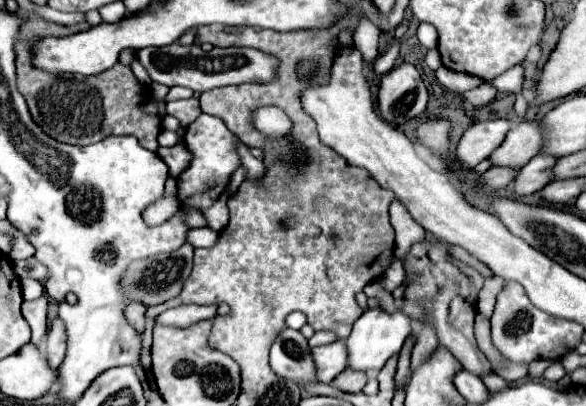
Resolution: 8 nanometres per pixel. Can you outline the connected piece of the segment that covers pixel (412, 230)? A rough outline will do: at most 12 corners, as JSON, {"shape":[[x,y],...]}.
{"shape":[[399,200],[391,202],[395,254],[403,260],[425,230]]}

